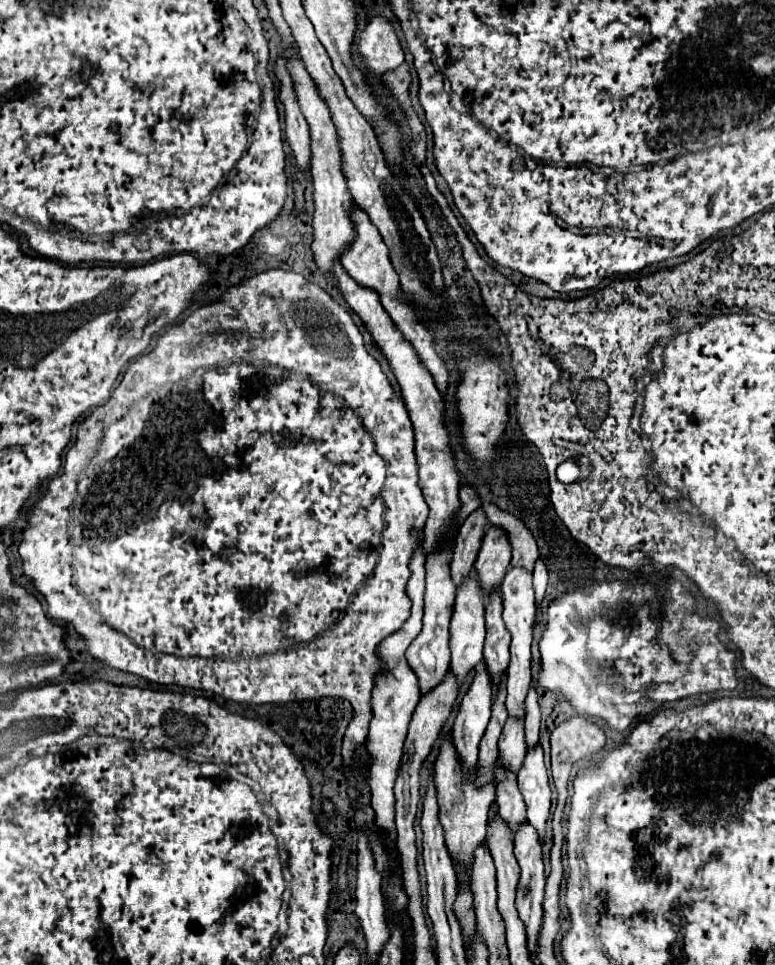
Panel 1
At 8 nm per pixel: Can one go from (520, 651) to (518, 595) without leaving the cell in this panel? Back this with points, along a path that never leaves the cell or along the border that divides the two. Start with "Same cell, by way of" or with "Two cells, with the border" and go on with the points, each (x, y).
Same cell, by way of (520, 623)

